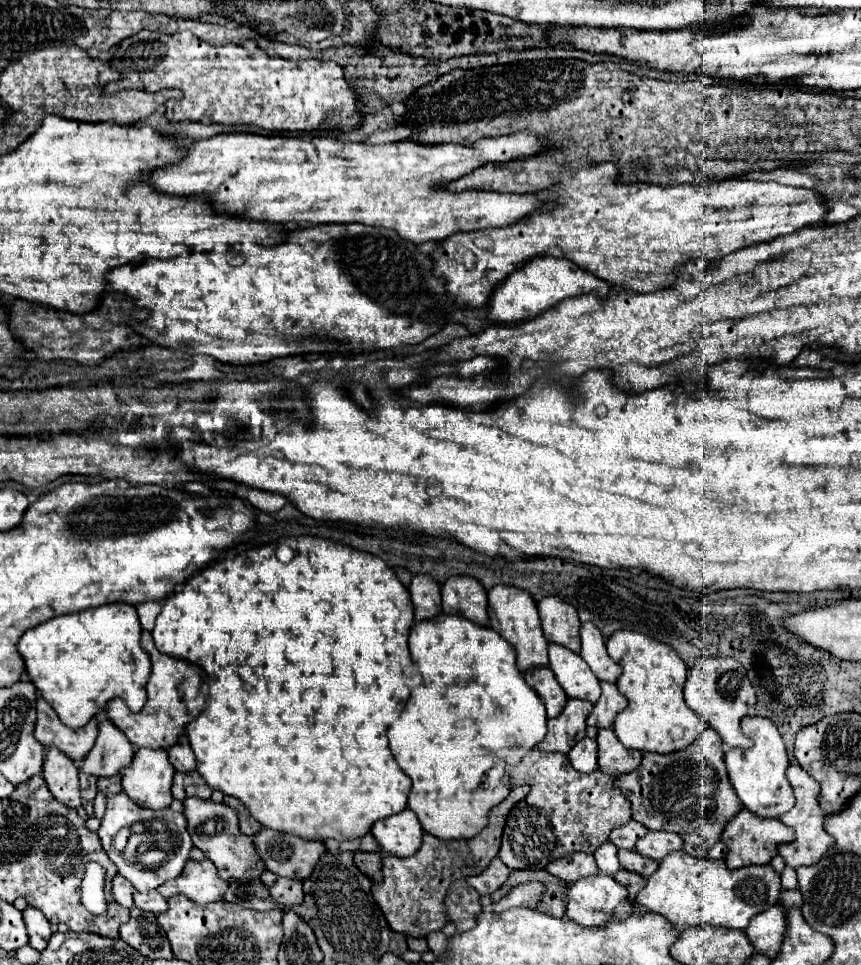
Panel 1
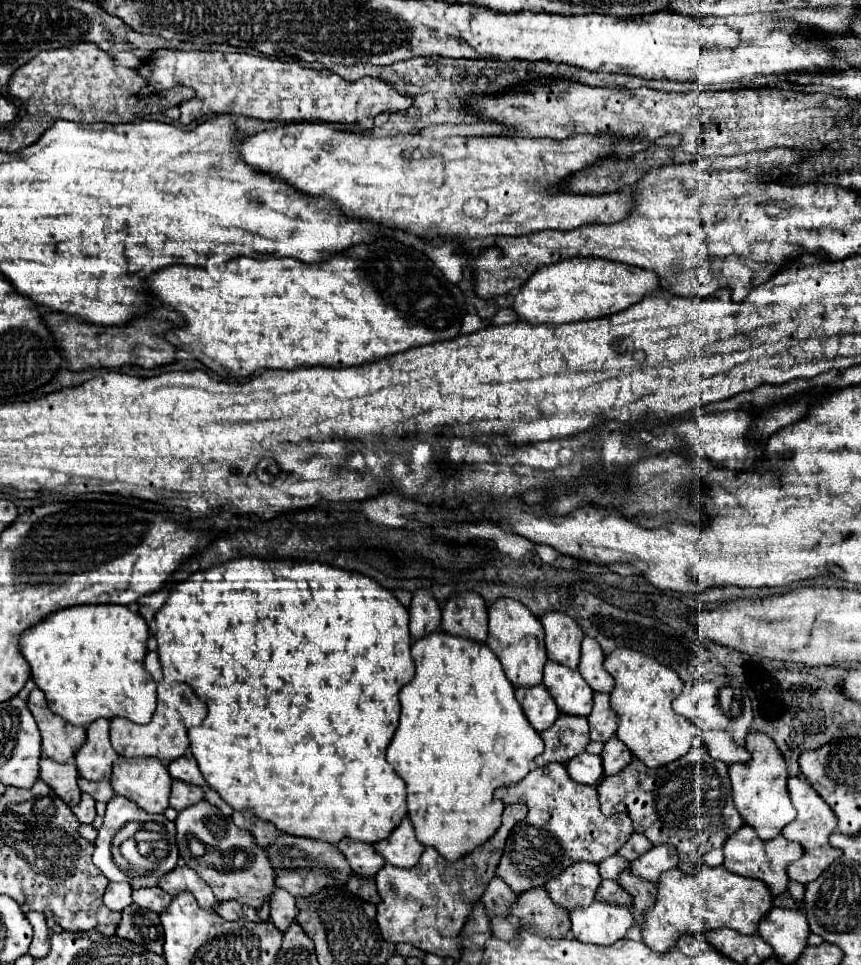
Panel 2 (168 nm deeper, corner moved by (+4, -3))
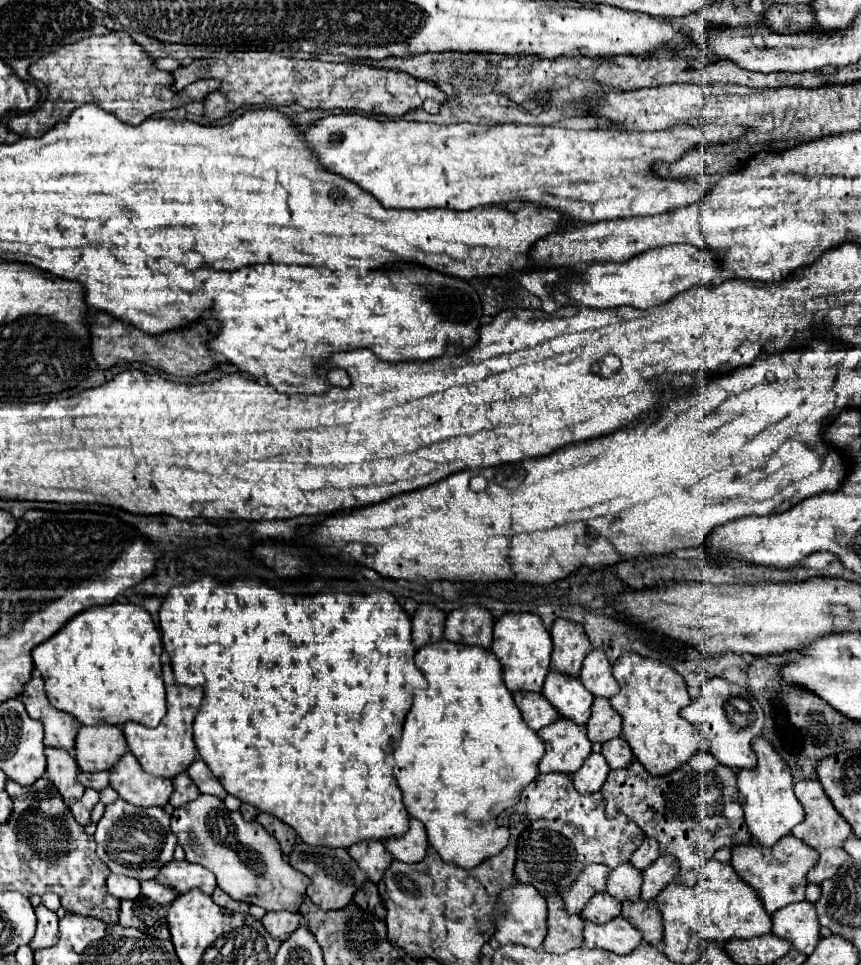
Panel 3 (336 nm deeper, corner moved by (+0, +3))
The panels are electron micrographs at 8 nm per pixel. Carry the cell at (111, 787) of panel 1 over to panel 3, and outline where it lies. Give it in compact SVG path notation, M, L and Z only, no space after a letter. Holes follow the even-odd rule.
M100 771L100 773L78 773L78 783L82 783L84 787L102 791L104 787L108 787L108 771Z

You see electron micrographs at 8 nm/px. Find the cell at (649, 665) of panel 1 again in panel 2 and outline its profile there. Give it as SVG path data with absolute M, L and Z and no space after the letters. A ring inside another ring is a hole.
M618 647L612 651L612 655L606 657L604 667L616 681L614 691L610 693L612 709L620 719L616 737L632 751L632 755L636 755L648 767L660 767L680 759L692 747L702 743L698 727L688 723L688 719L682 715L676 715L672 709L674 697L678 697L684 687L682 679L672 667L666 667L654 657L628 647Z

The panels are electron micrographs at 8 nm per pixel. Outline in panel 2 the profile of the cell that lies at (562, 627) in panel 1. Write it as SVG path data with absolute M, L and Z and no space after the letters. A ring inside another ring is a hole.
M546 611L540 617L540 621L546 633L544 641L546 641L548 659L562 663L570 669L576 669L580 659L580 641L584 637L578 623L558 611Z

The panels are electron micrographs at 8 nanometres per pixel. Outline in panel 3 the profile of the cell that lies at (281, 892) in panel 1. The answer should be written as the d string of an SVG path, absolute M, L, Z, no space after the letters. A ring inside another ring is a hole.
M282 911L282 913L268 913L262 917L262 925L266 927L266 931L278 939L278 941L286 941L300 925L302 915L300 913L290 913L290 911Z

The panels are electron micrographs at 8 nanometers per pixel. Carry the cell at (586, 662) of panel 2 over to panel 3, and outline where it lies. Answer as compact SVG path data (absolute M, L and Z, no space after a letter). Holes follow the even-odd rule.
M592 649L592 653L588 653L588 657L584 659L580 681L588 691L592 691L594 697L610 699L620 689L618 681L612 677L612 667L608 659L600 649Z

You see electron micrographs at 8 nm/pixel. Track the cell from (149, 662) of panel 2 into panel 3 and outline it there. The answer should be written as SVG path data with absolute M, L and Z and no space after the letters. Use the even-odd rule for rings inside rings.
M170 665L162 667L162 675L164 675L164 683L168 685L168 713L166 713L166 717L154 729L128 721L124 725L124 737L128 741L128 749L136 755L136 759L140 761L144 771L152 773L154 777L174 779L176 775L184 773L196 757L196 747L194 747L194 739L192 739L192 723L194 723L194 717L202 705L204 689L176 683Z

